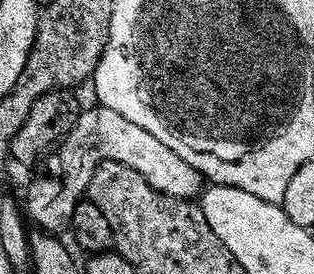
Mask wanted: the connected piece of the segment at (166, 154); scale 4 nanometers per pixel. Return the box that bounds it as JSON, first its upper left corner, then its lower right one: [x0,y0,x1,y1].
[26,105,206,233]

